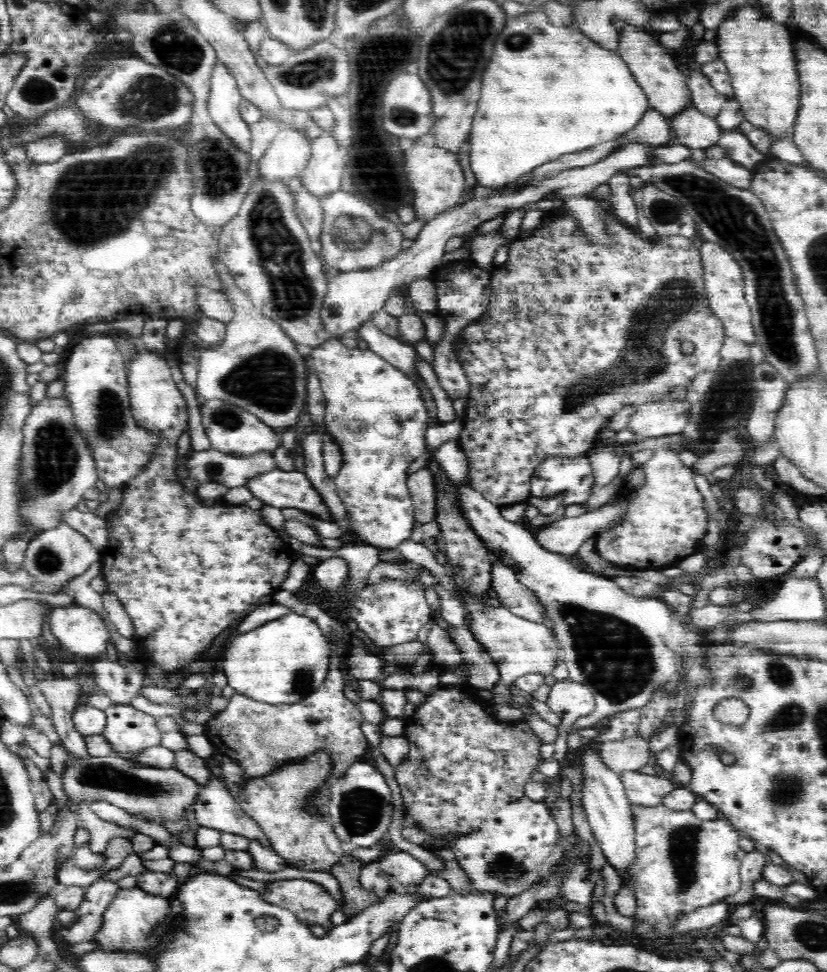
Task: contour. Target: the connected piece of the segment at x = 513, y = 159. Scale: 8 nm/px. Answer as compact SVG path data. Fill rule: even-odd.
M539 7L533 12L522 13L519 16L508 18L504 30L496 40L495 46L490 64L487 64L488 72L484 76L484 90L482 90L480 100L478 100L478 110L473 116L474 122L469 133L471 138L469 143L471 149L470 168L474 178L476 178L476 185L485 188L485 190L504 190L508 184L513 184L522 175L527 175L534 168L556 159L557 156L568 154L568 152L578 152L580 148L582 150L590 148L601 144L604 140L614 140L616 136L620 136L620 134L624 134L626 130L632 128L644 114L644 111L649 109L646 91L639 85L634 73L632 73L632 69L622 59L622 55L618 50L610 50L610 48L594 42L592 37L575 30L572 26L552 24Z

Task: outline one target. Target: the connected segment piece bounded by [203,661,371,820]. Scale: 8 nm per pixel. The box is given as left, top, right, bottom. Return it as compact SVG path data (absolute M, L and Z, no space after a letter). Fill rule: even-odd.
M340 661L333 663L322 685L308 696L305 696L304 700L299 700L295 703L270 704L254 700L252 697L236 691L228 698L228 704L224 710L214 712L213 716L204 724L203 734L214 747L218 757L230 758L230 760L234 760L238 764L238 768L242 770L240 780L237 783L239 787L246 790L254 780L262 780L262 778L274 776L286 766L306 764L306 762L311 760L311 757L326 755L329 769L325 777L311 791L305 794L303 810L311 818L317 818L317 820L328 819L326 804L332 800L330 796L332 784L346 772L350 765L370 759L369 755L371 754L370 743L368 743L368 740L364 737L364 732L362 732L362 724L365 721L363 714L360 712L358 705L346 698L346 694L344 694L345 684L341 672Z

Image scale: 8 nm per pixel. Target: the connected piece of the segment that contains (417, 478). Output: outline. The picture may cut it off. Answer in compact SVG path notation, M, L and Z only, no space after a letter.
M424 467L412 473L407 482L418 523L433 520L435 513L434 483L430 471Z

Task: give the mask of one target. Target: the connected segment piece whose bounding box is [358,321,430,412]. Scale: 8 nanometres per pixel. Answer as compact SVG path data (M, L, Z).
M372 321L363 324L358 331L370 349L386 360L388 364L391 364L396 370L400 371L413 386L422 390L420 395L425 411L430 412L428 410L430 402L426 402L428 396L426 396L426 390L424 390L426 384L424 384L424 376L420 374L420 368L418 368L418 353L416 353L414 345L399 339L393 339L391 336L384 334L374 326Z

